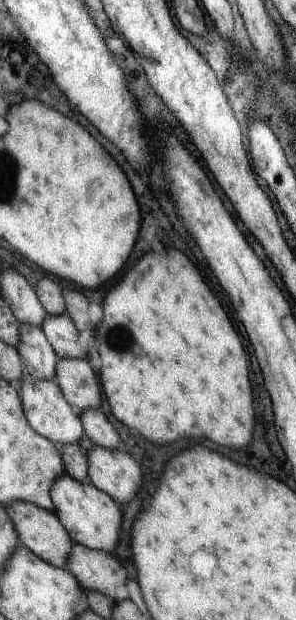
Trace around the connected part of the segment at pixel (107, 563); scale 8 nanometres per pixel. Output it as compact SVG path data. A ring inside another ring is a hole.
M73 542L66 567L86 591L104 593L114 603L129 597L125 584L126 569L110 552L93 550Z

